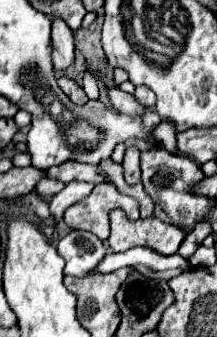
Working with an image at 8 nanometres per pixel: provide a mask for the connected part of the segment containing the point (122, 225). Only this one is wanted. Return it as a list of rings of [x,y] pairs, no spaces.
[[[121,208],[111,212],[111,236],[109,246],[113,252],[125,252],[135,246],[145,246],[155,250],[157,254],[175,254],[179,244],[185,238],[185,230],[161,222],[159,218],[141,218],[141,220],[129,220]]]

